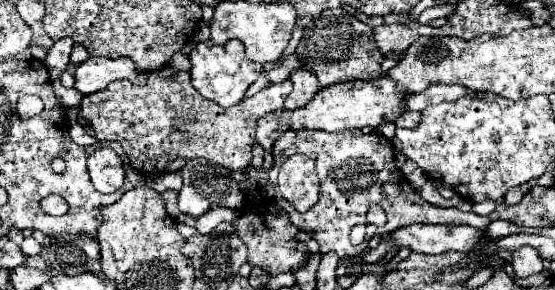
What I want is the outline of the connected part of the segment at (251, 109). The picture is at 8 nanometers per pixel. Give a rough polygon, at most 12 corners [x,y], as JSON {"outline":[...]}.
{"outline":[[179,71],[115,81],[67,109],[153,177],[203,157],[251,165],[257,119],[293,83],[229,109]]}

